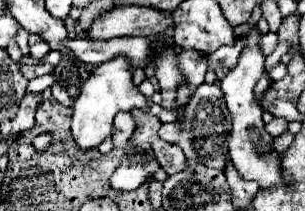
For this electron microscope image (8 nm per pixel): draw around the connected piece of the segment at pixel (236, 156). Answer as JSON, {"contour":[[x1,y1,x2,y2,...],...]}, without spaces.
{"contour":[[253,28,249,34,243,36,243,40,247,42,247,48,243,50,243,56,239,58,239,64,221,80,221,90,225,96,225,104,231,112,231,136,229,136,229,156,237,168,237,172,245,178,245,180,255,180,261,188,269,188,275,186,281,180,281,164,279,164,279,154,273,150,271,142,273,138,265,132,265,124,263,124,263,110,255,100,253,88,257,84,257,80,261,78,261,74,265,72,265,56,259,50,259,40,261,34,257,32,257,28]]}

